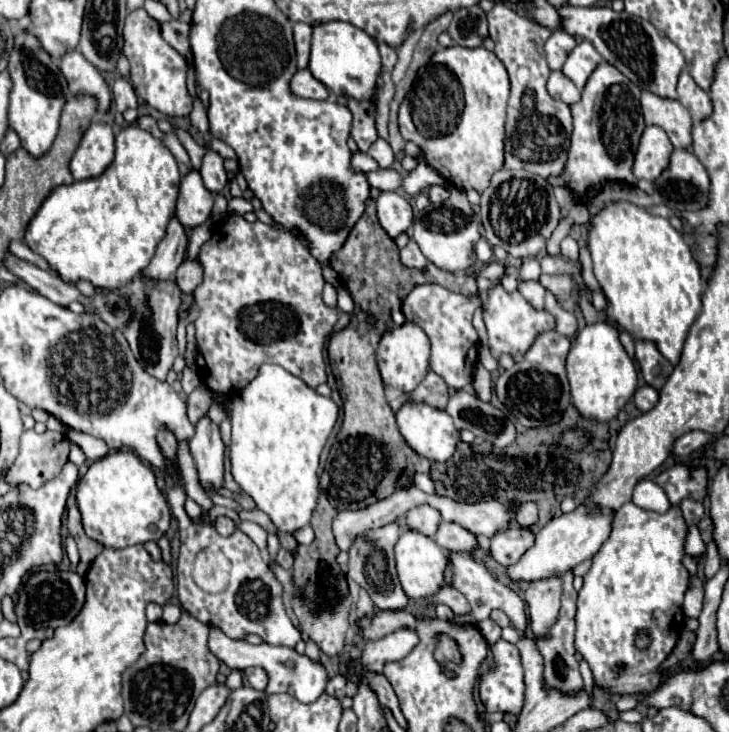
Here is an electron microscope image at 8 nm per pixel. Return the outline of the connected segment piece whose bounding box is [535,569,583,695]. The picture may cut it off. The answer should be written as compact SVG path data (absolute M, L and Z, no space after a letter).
M569 569L563 575L563 593L561 593L561 609L557 615L555 625L549 629L545 637L537 637L537 649L543 655L543 683L549 689L557 689L561 693L572 695L583 691L583 679L579 673L579 663L575 659L575 647L573 647L573 633L575 633L575 601L577 591L573 589L573 569Z

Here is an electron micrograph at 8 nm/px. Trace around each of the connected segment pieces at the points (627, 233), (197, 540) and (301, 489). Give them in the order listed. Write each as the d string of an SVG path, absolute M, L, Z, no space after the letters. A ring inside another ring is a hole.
M627 201L607 205L597 217L591 219L591 223L593 227L589 229L587 245L593 257L595 277L607 299L609 323L617 325L619 329L625 329L633 337L633 341L655 343L659 353L671 365L677 365L687 331L701 313L701 295L705 291L705 281L701 277L699 265L693 259L683 235L675 231L667 219L649 215L645 209Z
M163 431L163 433L157 435L157 443L159 443L159 449L161 449L163 457L175 467L175 477L177 477L173 481L173 485L169 485L165 489L165 495L167 495L167 501L171 505L173 515L179 521L181 553L179 553L179 559L177 559L175 579L177 579L177 595L179 595L181 607L191 617L195 617L197 621L201 621L201 623L205 623L209 627L221 629L223 633L227 633L227 637L241 639L241 637L245 637L249 633L257 633L269 645L281 645L281 647L295 649L295 645L299 643L301 635L293 627L291 619L285 613L283 597L281 597L283 587L275 579L275 575L271 573L271 569L267 567L267 563L261 559L261 553L259 553L257 545L243 531L239 531L239 529L235 529L233 535L223 537L223 535L219 535L215 531L215 527L199 525L199 523L193 523L189 519L189 515L185 513L185 507L181 503L181 497L187 497L187 495L185 495L183 485L181 485L181 475L179 475L177 461L175 461L175 457L177 457L177 453L175 453L177 451L177 439L175 439L175 435L171 431ZM209 547L225 553L225 557L233 563L229 587L223 593L215 593L215 595L205 593L203 589L199 589L195 585L193 577L191 577L191 559L195 559L195 555L199 553L199 549L209 549Z
M265 363L259 367L257 377L233 399L231 411L231 473L237 485L247 493L257 509L265 511L283 533L293 533L311 521L311 511L319 495L319 455L329 433L335 427L339 407L331 397L319 395L313 387L305 385L299 377L285 371L281 365Z

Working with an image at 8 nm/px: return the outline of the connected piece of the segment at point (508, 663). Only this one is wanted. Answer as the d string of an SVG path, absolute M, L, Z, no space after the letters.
M497 641L489 647L495 665L479 677L479 697L485 711L519 715L523 707L523 665L519 649L507 641Z

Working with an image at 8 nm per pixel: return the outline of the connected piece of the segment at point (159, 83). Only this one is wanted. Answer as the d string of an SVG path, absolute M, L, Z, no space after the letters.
M135 9L127 13L123 37L123 55L129 59L131 83L137 95L159 113L169 117L187 117L193 109L193 99L187 93L187 61L161 37L161 25L149 17L145 9Z

